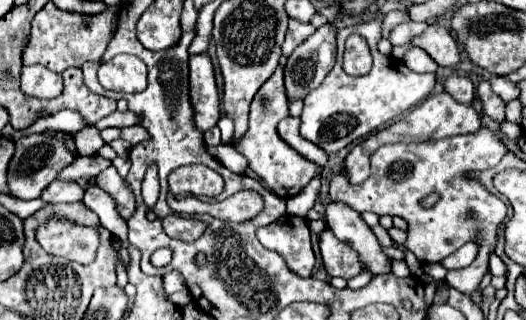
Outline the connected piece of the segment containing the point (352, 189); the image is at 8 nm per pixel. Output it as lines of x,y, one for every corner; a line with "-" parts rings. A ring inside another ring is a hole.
482,126
476,134
452,136
432,142
412,142
412,144
384,144
370,156
370,176
362,184
352,184
348,174
342,170
330,182
330,198
350,204
356,212
374,212
374,214
392,214
402,216
408,222
406,250
410,250
424,264
439,263
460,246
468,242
478,244
478,256
470,266
447,272
445,280
449,286
472,296
484,272
488,270
488,254
496,246
496,228
506,218
506,206
496,196
488,194
484,186
474,180
464,178
466,172
494,168
508,146
502,138
-
430,192
438,192
440,200
434,208
422,208
420,200
-
472,210
476,218
466,218
466,212

